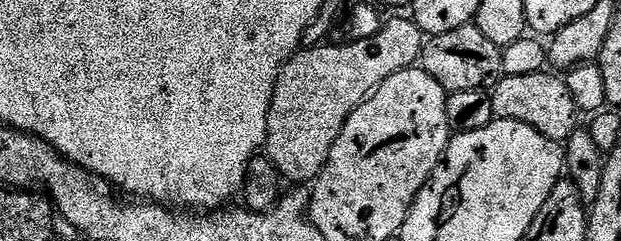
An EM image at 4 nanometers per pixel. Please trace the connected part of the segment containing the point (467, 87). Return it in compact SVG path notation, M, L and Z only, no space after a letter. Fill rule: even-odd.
M470 23L455 27L455 31L447 31L447 35L429 37L422 44L419 65L427 75L434 77L444 87L446 94L485 89L501 73L501 51L502 46L491 43L491 39L487 39L487 35L483 35L483 31L479 31L476 24Z

